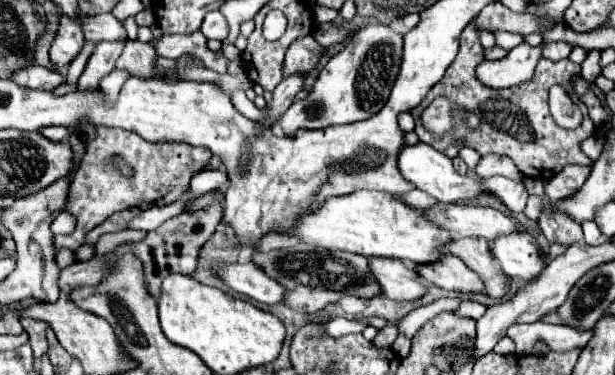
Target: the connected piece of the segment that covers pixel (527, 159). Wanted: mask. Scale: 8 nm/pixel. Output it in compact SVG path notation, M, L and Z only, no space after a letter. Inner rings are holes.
M469 23L465 27L465 31L461 33L461 51L457 53L455 61L447 69L445 77L435 87L431 87L431 91L427 93L427 97L423 99L423 103L419 107L411 109L411 111L423 111L437 95L447 95L449 99L459 103L459 107L465 107L465 109L481 115L483 117L481 127L477 131L467 131L463 127L457 127L449 137L435 137L435 135L429 133L427 137L421 137L421 139L425 143L429 143L431 147L439 149L439 151L445 151L455 141L463 141L465 147L473 147L481 155L487 155L487 153L507 155L507 157L513 159L513 163L517 165L517 169L525 177L535 177L535 179L541 179L541 181L551 179L551 175L557 175L569 163L589 165L591 161L581 151L579 143L583 139L587 139L589 135L593 135L595 127L593 127L593 123L587 115L585 105L579 101L579 97L575 95L575 91L569 85L571 75L577 75L581 71L581 67L571 63L569 59L561 59L561 61L541 59L537 63L531 85L517 85L517 87L511 87L511 89L491 89L491 87L479 83L479 79L475 79L477 65L485 61L483 51L485 49L479 41L479 29L473 23ZM551 85L565 87L565 91L569 93L573 103L579 105L579 109L583 113L583 123L577 129L563 129L553 121L553 117L549 113L549 103L547 103L547 95L549 95ZM485 111L489 111L489 115Z

